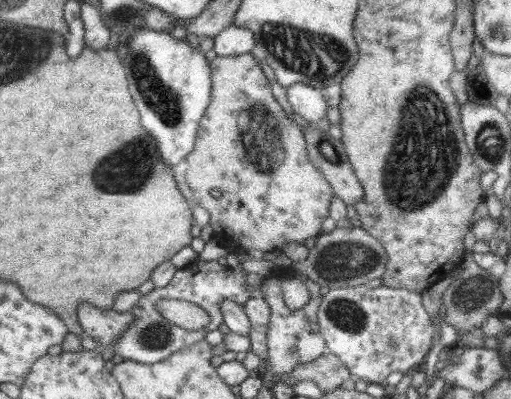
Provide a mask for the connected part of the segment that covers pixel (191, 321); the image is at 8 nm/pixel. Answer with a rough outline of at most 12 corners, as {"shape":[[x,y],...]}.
{"shape":[[165,298],[156,308],[187,331],[206,329],[210,315],[200,305]]}

